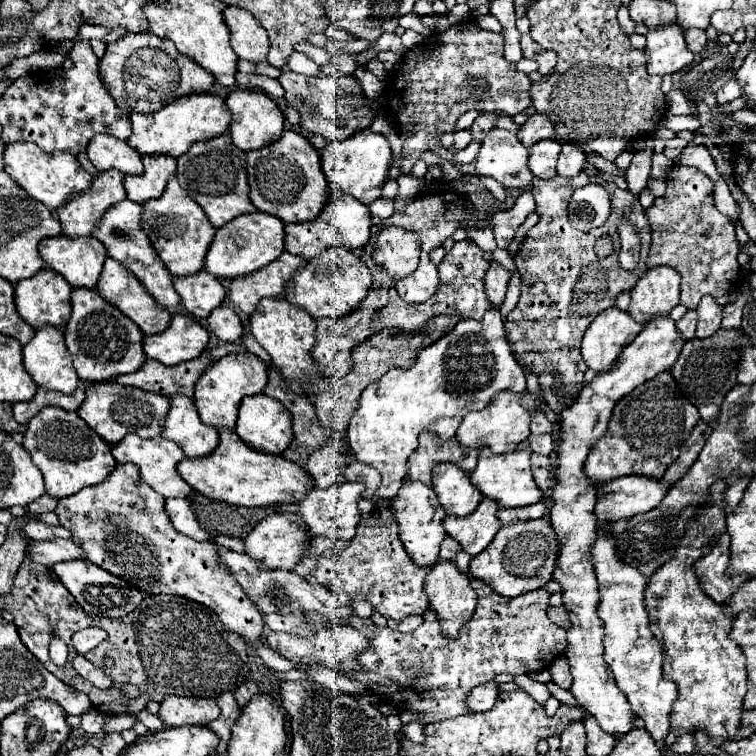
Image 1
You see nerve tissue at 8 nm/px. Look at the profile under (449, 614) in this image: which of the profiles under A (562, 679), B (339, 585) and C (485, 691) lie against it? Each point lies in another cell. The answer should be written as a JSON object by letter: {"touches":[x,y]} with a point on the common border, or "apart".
{"A":"apart","B":{"touches":[425,589]},"C":"apart"}

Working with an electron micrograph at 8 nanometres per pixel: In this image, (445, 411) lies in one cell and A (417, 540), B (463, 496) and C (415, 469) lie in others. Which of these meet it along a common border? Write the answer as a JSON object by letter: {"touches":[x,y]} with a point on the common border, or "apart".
{"A":{"touches":[397,491]},"B":"apart","C":{"touches":[416,446]}}

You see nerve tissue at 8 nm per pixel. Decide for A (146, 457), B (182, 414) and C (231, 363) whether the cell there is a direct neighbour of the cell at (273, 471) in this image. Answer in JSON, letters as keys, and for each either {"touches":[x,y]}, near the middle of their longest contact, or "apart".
{"A":{"touches":[181,476]},"B":{"touches":[210,452]},"C":{"touches":[225,426]}}

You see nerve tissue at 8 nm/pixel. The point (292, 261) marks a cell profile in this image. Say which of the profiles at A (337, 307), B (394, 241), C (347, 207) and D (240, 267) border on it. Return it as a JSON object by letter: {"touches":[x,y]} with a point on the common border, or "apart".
{"A":{"touches":[292,276]},"B":"apart","C":{"touches":[295,254]},"D":{"touches":[259,269]}}

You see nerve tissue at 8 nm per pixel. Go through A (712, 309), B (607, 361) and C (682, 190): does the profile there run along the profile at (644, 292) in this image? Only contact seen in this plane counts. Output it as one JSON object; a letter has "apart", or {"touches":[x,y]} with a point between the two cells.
{"A":"apart","B":{"touches":[633,317]},"C":{"touches":[677,272]}}

